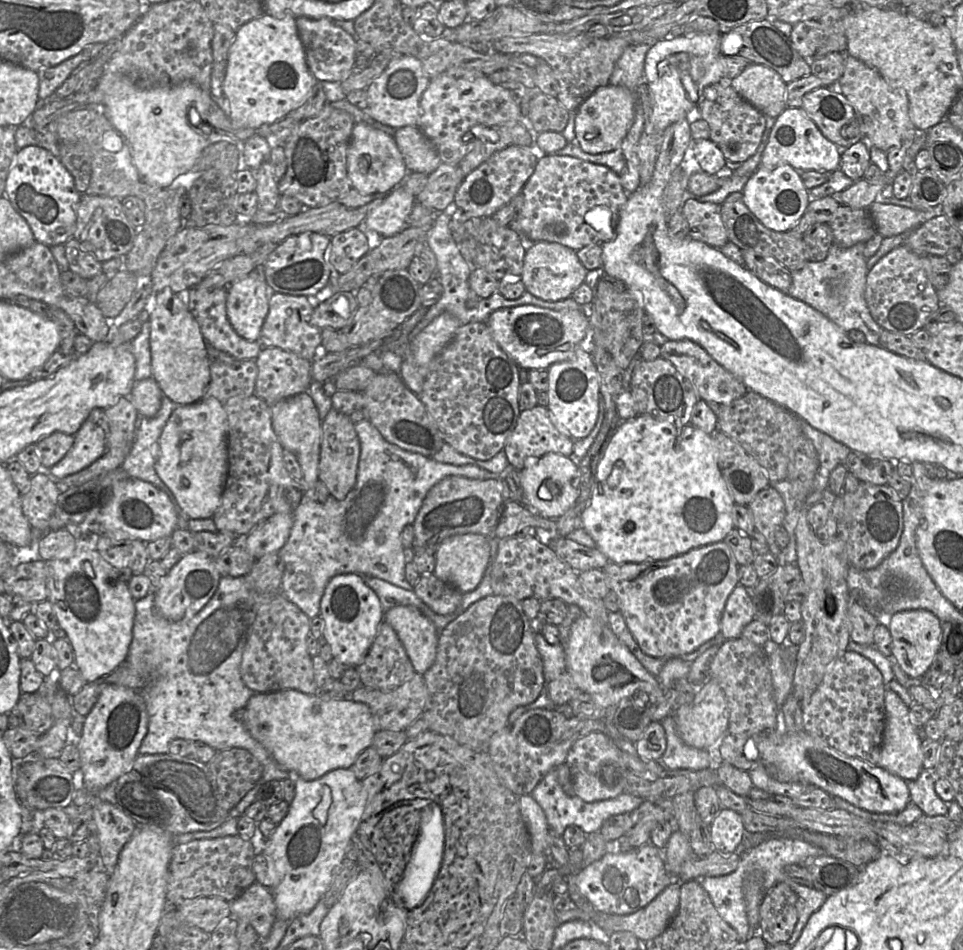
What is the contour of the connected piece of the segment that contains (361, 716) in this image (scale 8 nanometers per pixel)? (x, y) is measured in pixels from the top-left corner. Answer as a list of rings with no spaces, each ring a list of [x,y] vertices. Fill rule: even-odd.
[[[286,689],[267,693],[255,693],[248,700],[243,724],[251,736],[262,744],[279,766],[293,777],[307,781],[318,779],[326,773],[351,768],[358,755],[372,745],[378,731],[370,708],[351,698],[329,699],[318,694],[310,695],[296,689]]]

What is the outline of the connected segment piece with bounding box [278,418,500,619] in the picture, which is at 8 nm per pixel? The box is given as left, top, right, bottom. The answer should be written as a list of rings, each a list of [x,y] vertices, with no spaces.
[[[364,418],[361,421],[355,423],[354,426],[360,441],[360,456],[358,461],[356,483],[354,487],[347,494],[345,499],[337,500],[333,496],[329,496],[328,499],[323,503],[312,500],[308,495],[305,495],[304,493],[300,503],[293,511],[293,525],[288,540],[286,541],[284,546],[278,551],[284,563],[284,572],[283,572],[283,577],[282,577],[282,582],[280,587],[280,593],[283,596],[285,596],[285,598],[287,598],[289,601],[291,601],[293,604],[295,604],[309,619],[312,619],[319,615],[320,601],[323,596],[325,587],[327,586],[328,582],[332,577],[339,574],[355,573],[355,574],[359,574],[360,576],[373,576],[376,578],[380,578],[386,582],[389,582],[390,584],[393,584],[395,586],[398,586],[402,589],[412,591],[414,587],[412,587],[405,579],[405,566],[407,562],[410,561],[410,557],[401,542],[401,533],[406,525],[414,523],[416,516],[429,490],[436,483],[438,483],[439,481],[441,481],[447,476],[463,476],[466,478],[476,479],[476,480],[500,478],[499,474],[489,472],[476,465],[455,466],[452,464],[437,462],[432,457],[427,457],[419,453],[410,452],[401,449],[397,445],[394,445],[386,441],[384,437],[381,435],[381,433],[377,430],[377,428],[367,418]]]

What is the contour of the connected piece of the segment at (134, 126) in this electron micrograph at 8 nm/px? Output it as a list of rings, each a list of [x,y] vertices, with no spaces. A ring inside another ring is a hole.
[[[115,81],[108,89],[102,106],[115,132],[129,145],[132,162],[143,180],[160,188],[183,187],[187,191],[203,173],[197,171],[197,161],[210,142],[207,132],[197,125],[201,118],[204,123],[207,122],[207,111],[213,104],[215,101],[212,95],[191,81],[152,89],[138,89],[129,81]]]

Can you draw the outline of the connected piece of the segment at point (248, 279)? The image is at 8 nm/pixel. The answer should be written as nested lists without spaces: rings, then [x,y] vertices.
[[[262,267],[227,286],[226,312],[236,333],[248,341],[258,341],[267,316],[273,291],[268,286]]]

